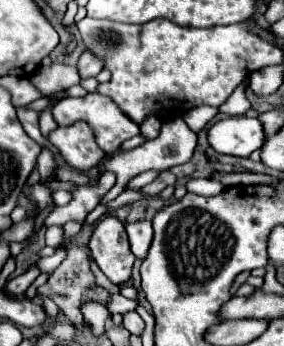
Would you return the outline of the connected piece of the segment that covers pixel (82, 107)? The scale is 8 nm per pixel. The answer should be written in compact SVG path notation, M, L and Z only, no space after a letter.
M89 93L85 97L67 97L67 99L59 101L53 108L53 116L59 126L71 125L75 121L91 123L91 127L95 129L95 135L97 135L97 143L103 151L117 151L123 141L141 133L139 125L131 123L131 119L127 115L123 115L121 109L111 103L109 97L103 97L97 93Z

